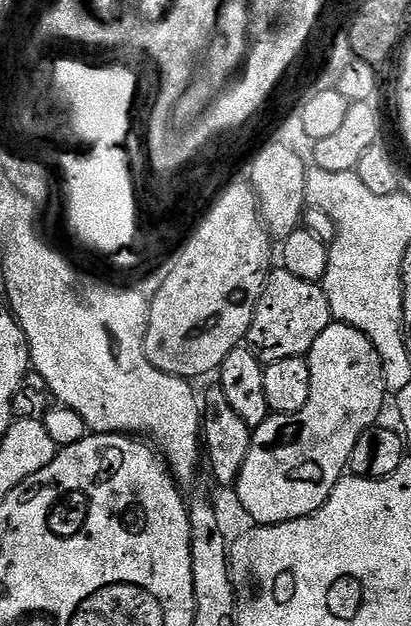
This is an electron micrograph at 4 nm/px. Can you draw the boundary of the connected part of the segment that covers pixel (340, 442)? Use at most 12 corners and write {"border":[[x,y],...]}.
{"border":[[335,321],[309,403],[254,429],[233,492],[256,526],[313,515],[380,420],[373,343]]}

